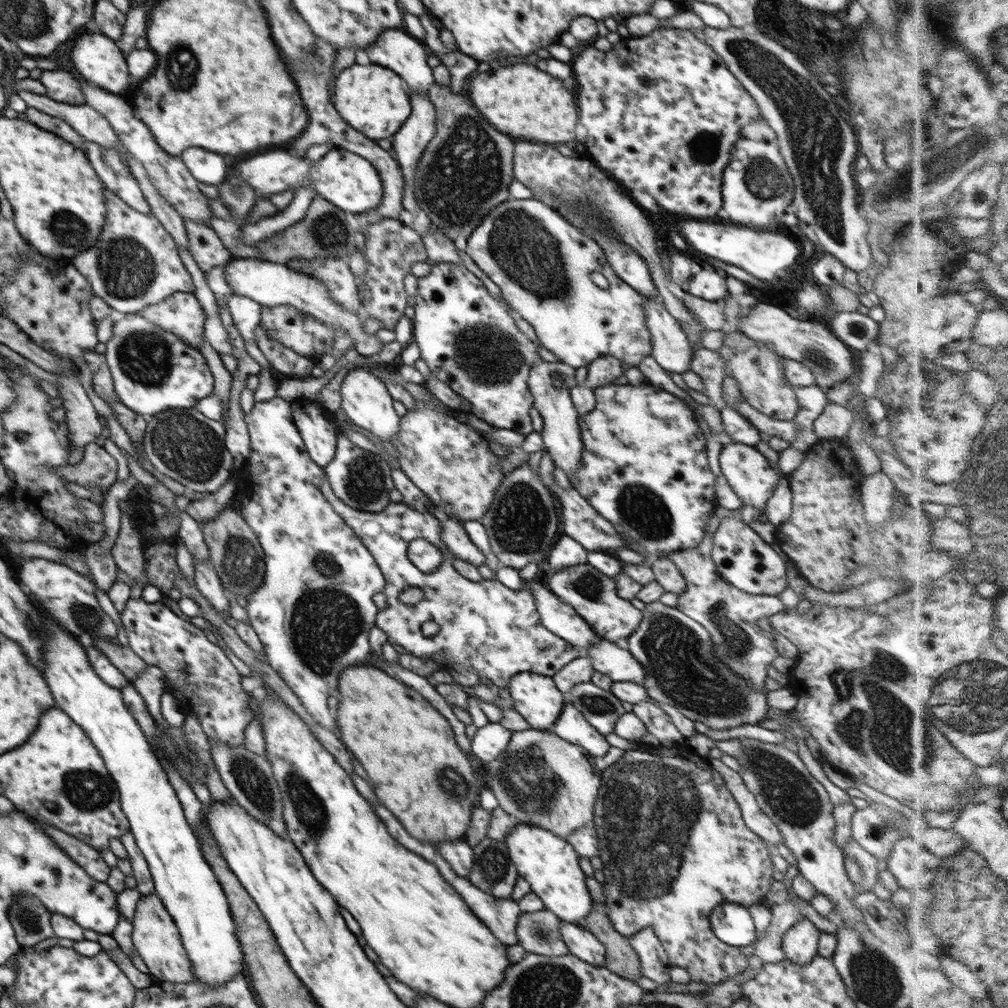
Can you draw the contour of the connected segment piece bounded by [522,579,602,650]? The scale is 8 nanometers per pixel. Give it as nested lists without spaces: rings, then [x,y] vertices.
[[[535,579],[522,580],[524,582],[524,589],[532,593],[534,601],[536,601],[536,607],[540,615],[540,622],[550,631],[577,646],[581,650],[589,647],[592,643],[595,643],[596,639],[602,639],[602,636],[595,634],[592,627],[568,604],[563,604],[548,588]]]

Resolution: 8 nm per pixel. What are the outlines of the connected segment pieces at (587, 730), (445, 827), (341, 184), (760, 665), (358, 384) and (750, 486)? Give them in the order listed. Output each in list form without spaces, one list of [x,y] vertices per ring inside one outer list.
[[[568,700],[553,725],[557,736],[570,744],[585,748],[592,758],[604,757],[610,750],[611,744],[606,740],[605,735],[600,734]]]
[[[356,666],[340,674],[339,738],[368,772],[380,802],[414,838],[426,842],[464,838],[472,808],[478,804],[476,790],[484,782],[474,776],[470,760],[460,752],[448,720],[380,666]]]
[[[290,147],[272,148],[272,152],[258,154],[238,166],[240,177],[248,183],[256,194],[268,197],[272,194],[286,192],[288,190],[297,191],[304,186],[312,186],[318,196],[322,196],[328,202],[357,215],[381,205],[382,184],[378,171],[363,156],[346,151],[344,148],[332,148],[316,162],[311,162],[305,157],[295,154]]]
[[[705,534],[703,541],[696,548],[672,552],[665,556],[670,559],[684,577],[686,589],[678,595],[676,610],[696,620],[709,632],[714,644],[716,658],[726,664],[732,674],[745,678],[755,689],[767,691],[764,680],[767,666],[778,657],[772,641],[760,633],[758,620],[771,617],[784,611],[784,604],[776,596],[752,595],[734,588],[730,582],[718,573],[714,562],[710,560],[713,538]]]
[[[353,368],[344,377],[341,388],[341,408],[351,422],[379,436],[382,440],[395,439],[399,431],[401,410],[390,396],[385,382],[378,378],[374,369]]]
[[[730,443],[721,448],[719,464],[722,474],[726,477],[734,494],[742,500],[743,506],[753,506],[764,512],[768,499],[774,494],[780,477],[784,475],[780,468],[768,462],[766,456],[754,446],[747,444]]]

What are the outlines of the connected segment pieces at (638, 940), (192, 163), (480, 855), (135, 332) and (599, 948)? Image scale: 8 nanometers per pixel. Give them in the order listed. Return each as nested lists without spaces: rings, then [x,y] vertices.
[[[644,929],[629,936],[629,943],[640,961],[641,974],[659,984],[670,983],[670,971],[674,967],[668,960],[660,939],[652,929]]]
[[[190,147],[184,149],[180,158],[192,176],[206,185],[220,186],[227,178],[228,160],[216,152],[210,152],[205,148]]]
[[[488,837],[474,847],[473,867],[469,872],[467,878],[476,888],[504,899],[511,898],[516,879],[519,877],[505,841]]]
[[[139,313],[126,314],[113,326],[112,337],[106,343],[105,362],[109,366],[119,401],[130,410],[143,417],[154,416],[170,408],[197,407],[203,398],[212,394],[214,377],[200,350],[186,344],[173,333],[152,324]]]
[[[560,921],[559,929],[570,953],[594,966],[605,964],[604,945],[584,926]]]

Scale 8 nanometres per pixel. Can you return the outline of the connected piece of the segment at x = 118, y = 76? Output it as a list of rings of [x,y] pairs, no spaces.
[[[100,32],[78,34],[70,55],[83,79],[115,95],[125,95],[130,74],[126,54],[118,52],[114,40]]]

